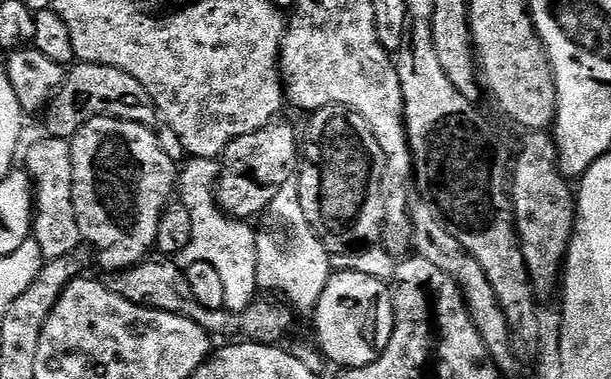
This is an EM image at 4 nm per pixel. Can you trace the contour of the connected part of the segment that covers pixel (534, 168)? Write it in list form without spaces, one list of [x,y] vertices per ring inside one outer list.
[[[545,130],[525,136],[518,159],[512,163],[512,182],[508,190],[514,205],[514,226],[522,244],[530,283],[539,296],[559,290],[570,239],[574,235],[576,195],[571,184],[558,171],[558,150],[553,134]]]

